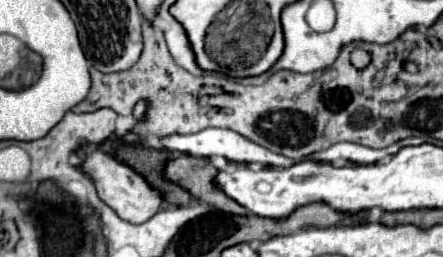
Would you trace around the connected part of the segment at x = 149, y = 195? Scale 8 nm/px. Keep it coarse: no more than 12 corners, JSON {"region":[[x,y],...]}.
{"region":[[97,149],[83,171],[121,219],[145,223],[161,193]]}

